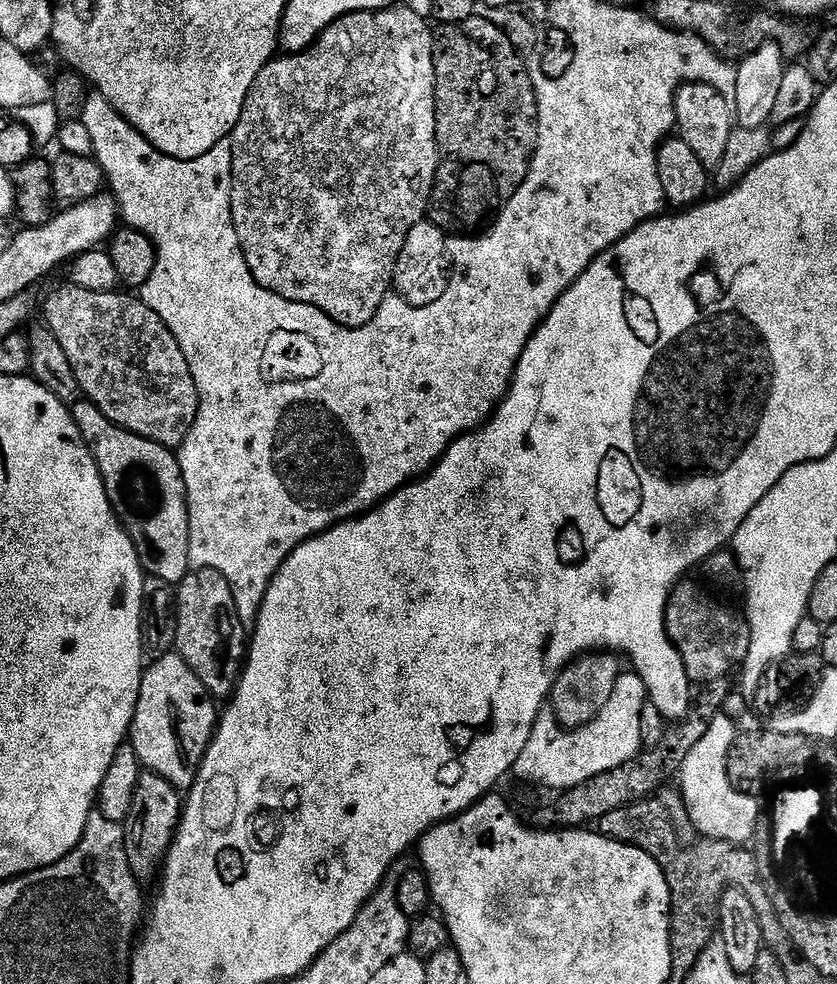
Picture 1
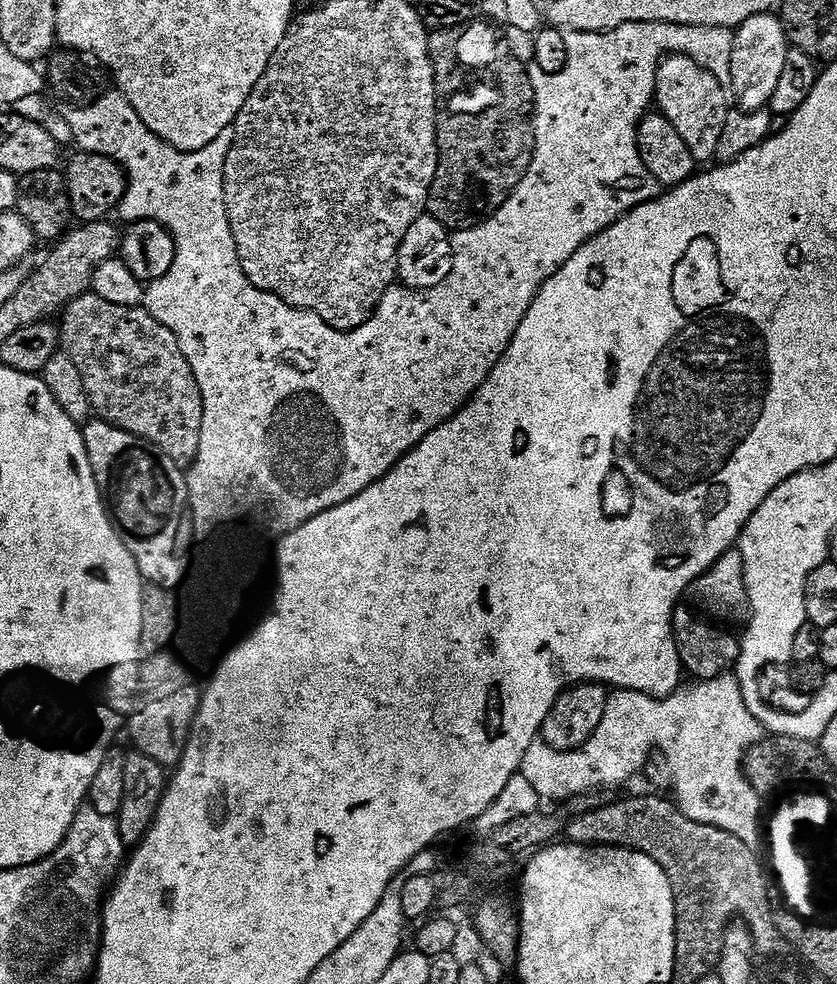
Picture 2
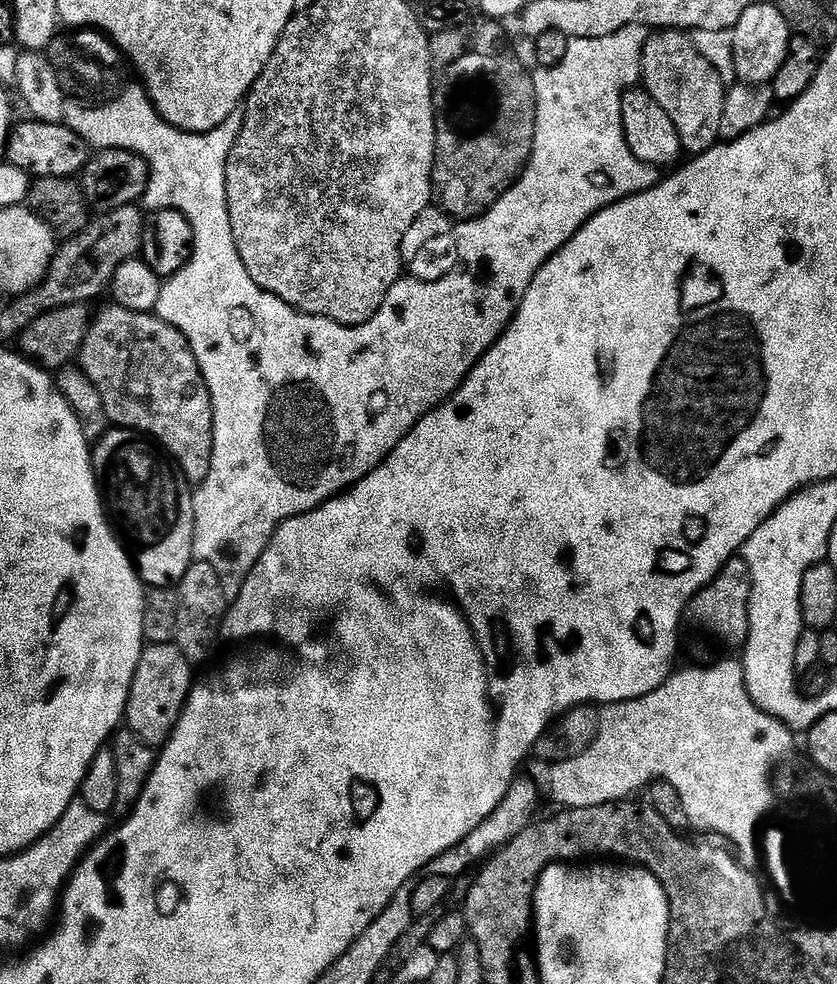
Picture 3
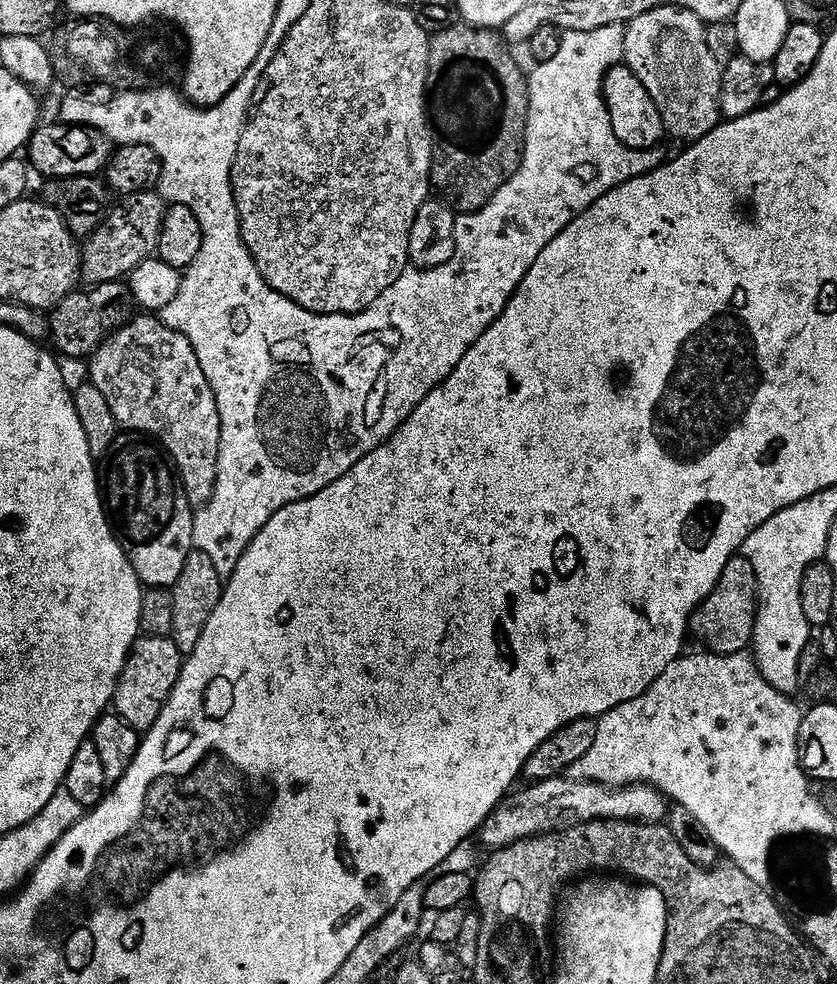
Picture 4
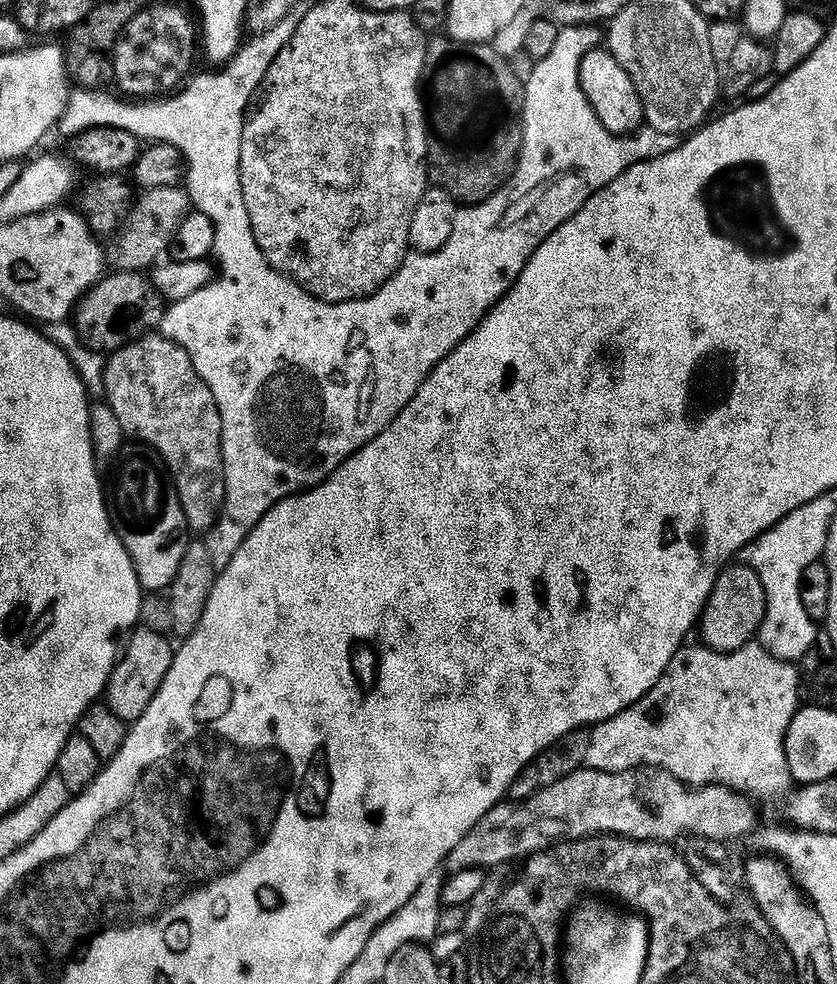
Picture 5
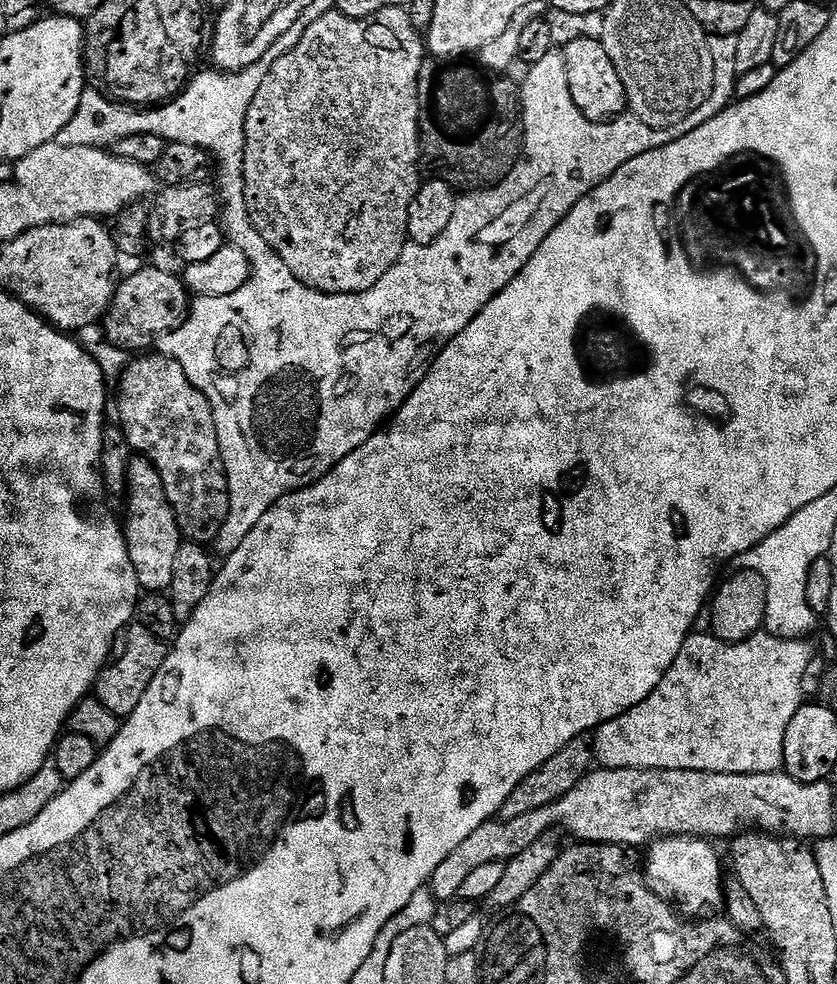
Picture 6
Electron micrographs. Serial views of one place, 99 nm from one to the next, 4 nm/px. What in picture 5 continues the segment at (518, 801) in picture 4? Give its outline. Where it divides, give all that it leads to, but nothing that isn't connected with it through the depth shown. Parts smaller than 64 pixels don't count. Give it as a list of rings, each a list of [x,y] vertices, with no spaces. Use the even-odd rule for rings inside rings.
[[[585,766],[528,800],[501,802],[491,808],[486,818],[454,846],[446,868],[449,873],[475,868],[496,870],[504,866],[500,864],[523,861],[556,844],[585,840],[588,836],[624,836],[627,840],[667,842],[700,836],[731,842],[743,836],[751,837],[757,831],[756,808],[752,804],[755,803],[749,797],[732,788],[717,784],[693,788],[661,768],[599,772]]]

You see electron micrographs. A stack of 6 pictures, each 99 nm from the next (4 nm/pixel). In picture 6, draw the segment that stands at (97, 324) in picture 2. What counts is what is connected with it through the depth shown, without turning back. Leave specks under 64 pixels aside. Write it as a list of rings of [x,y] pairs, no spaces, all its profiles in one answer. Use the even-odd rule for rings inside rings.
[[[152,354],[137,355],[120,376],[119,423],[123,425],[124,436],[133,453],[145,456],[158,470],[164,483],[166,498],[176,515],[181,537],[193,544],[215,545],[218,530],[222,530],[226,514],[230,514],[230,490],[220,457],[214,410],[206,394],[192,385],[190,378],[186,378],[186,370],[182,370],[182,366],[174,362],[174,358],[159,354],[148,355]]]

